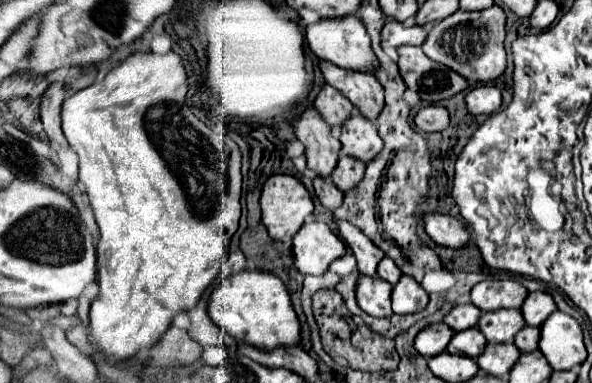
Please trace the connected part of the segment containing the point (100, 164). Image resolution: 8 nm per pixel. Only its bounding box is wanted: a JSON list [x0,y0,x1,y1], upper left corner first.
[62,51,242,361]

